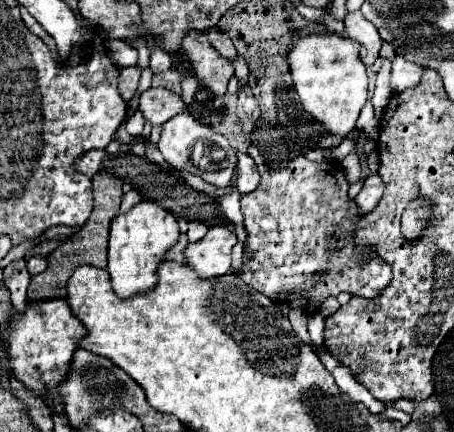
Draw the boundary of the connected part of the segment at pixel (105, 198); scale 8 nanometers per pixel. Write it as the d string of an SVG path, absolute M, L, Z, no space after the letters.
M98 173L92 179L94 183L94 211L86 225L72 235L64 245L60 245L52 255L48 255L48 269L30 281L28 289L28 301L48 301L48 299L66 299L66 283L72 277L72 273L80 265L94 265L98 269L106 269L106 253L108 253L108 233L110 233L110 221L120 213L120 201L122 201L122 181L118 177Z

